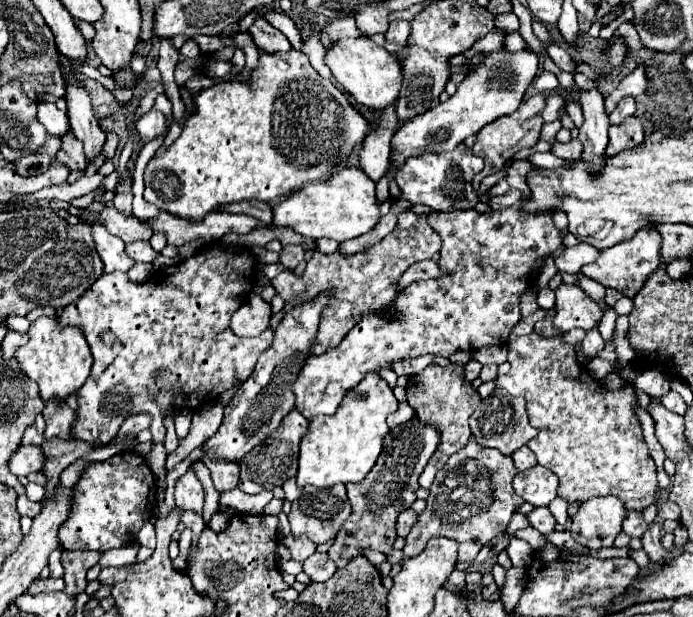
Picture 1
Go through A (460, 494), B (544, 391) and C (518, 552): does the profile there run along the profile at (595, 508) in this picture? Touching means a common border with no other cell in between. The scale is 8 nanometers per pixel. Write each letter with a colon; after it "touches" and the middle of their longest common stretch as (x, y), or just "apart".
A: apart
B: touches (607, 495)
C: apart

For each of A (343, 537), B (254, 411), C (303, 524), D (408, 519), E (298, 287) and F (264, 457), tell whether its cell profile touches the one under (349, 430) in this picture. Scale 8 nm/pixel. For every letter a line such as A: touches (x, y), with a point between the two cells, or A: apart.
A: touches (374, 463)
B: apart
C: touches (323, 487)
D: apart
E: apart
F: touches (298, 449)

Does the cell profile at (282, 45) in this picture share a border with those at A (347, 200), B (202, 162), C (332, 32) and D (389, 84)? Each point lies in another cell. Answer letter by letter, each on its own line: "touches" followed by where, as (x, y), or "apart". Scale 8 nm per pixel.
A: apart
B: touches (277, 51)
C: apart
D: apart

